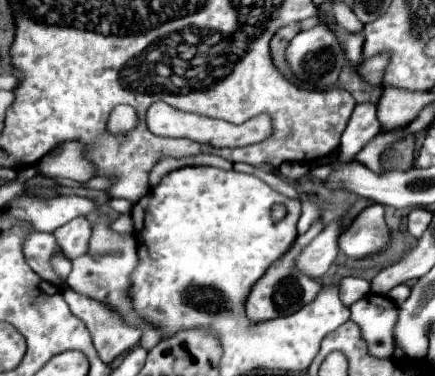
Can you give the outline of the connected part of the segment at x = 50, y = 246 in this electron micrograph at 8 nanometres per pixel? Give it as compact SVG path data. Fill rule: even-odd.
M29 233L25 243L23 243L23 255L27 265L45 281L53 283L53 285L63 285L61 279L57 279L57 275L53 275L53 269L49 267L49 255L53 255L57 241L53 239L53 235L45 235L45 233Z

